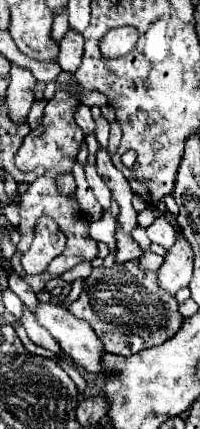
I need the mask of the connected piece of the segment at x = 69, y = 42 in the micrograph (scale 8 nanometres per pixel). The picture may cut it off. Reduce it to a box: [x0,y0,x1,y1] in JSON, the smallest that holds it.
[57,30,83,74]

